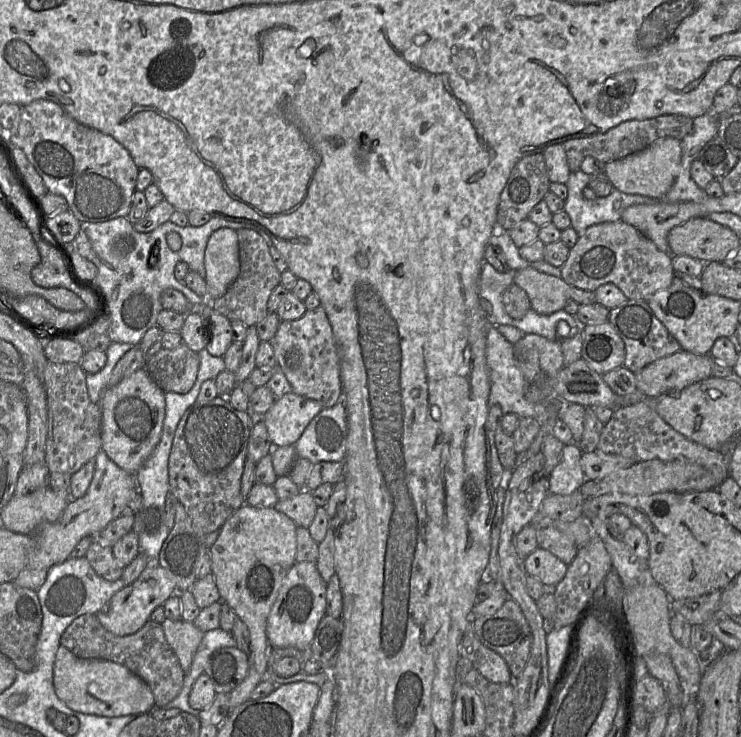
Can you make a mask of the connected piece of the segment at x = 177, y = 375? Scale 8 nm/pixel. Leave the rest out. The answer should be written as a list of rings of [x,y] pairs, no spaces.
[[[186,344],[174,349],[162,348],[147,360],[145,369],[151,379],[166,393],[187,393],[193,386],[200,358]]]

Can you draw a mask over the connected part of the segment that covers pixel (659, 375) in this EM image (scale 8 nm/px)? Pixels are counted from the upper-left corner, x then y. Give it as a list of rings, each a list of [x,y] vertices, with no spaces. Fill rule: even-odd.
[[[680,349],[645,366],[636,375],[637,391],[647,398],[681,391],[712,375],[713,357]]]

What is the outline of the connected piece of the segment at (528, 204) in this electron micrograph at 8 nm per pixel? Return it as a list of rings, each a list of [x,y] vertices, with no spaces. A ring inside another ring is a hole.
[[[541,152],[521,158],[512,169],[501,192],[497,229],[509,231],[527,219],[533,207],[550,191],[550,183]]]

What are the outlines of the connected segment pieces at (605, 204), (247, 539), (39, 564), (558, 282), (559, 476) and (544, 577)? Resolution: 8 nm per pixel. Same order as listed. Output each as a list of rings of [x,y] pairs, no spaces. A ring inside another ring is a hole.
[[[582,171],[571,172],[566,183],[568,195],[564,201],[563,210],[569,215],[571,226],[579,236],[583,234],[587,228],[592,225],[616,222],[621,220],[621,216],[625,208],[638,204],[654,204],[657,200],[638,194],[625,194],[614,189],[606,197],[597,197],[595,200],[587,200],[583,197],[583,189],[588,186],[590,176]]]
[[[247,504],[232,514],[221,527],[209,549],[211,573],[221,597],[246,624],[250,634],[248,673],[230,692],[229,712],[251,699],[255,687],[267,678],[270,649],[266,622],[289,569],[296,562],[297,525],[274,507],[258,508]]]
[[[103,450],[98,452],[94,461],[94,474],[87,492],[80,498],[69,499],[57,521],[45,523],[31,534],[34,542],[27,564],[13,581],[18,586],[37,591],[45,582],[49,569],[68,559],[83,537],[97,535],[128,509],[129,501],[138,490],[135,476],[118,467]]]
[[[531,267],[518,270],[514,282],[525,290],[531,308],[541,315],[564,309],[570,298],[571,286],[561,277],[548,275]]]
[[[578,443],[564,444],[560,460],[548,478],[548,493],[569,495],[579,491],[586,480],[580,464],[582,454]]]
[[[539,546],[524,558],[524,566],[527,575],[538,578],[546,587],[559,583],[568,568],[554,554]]]

